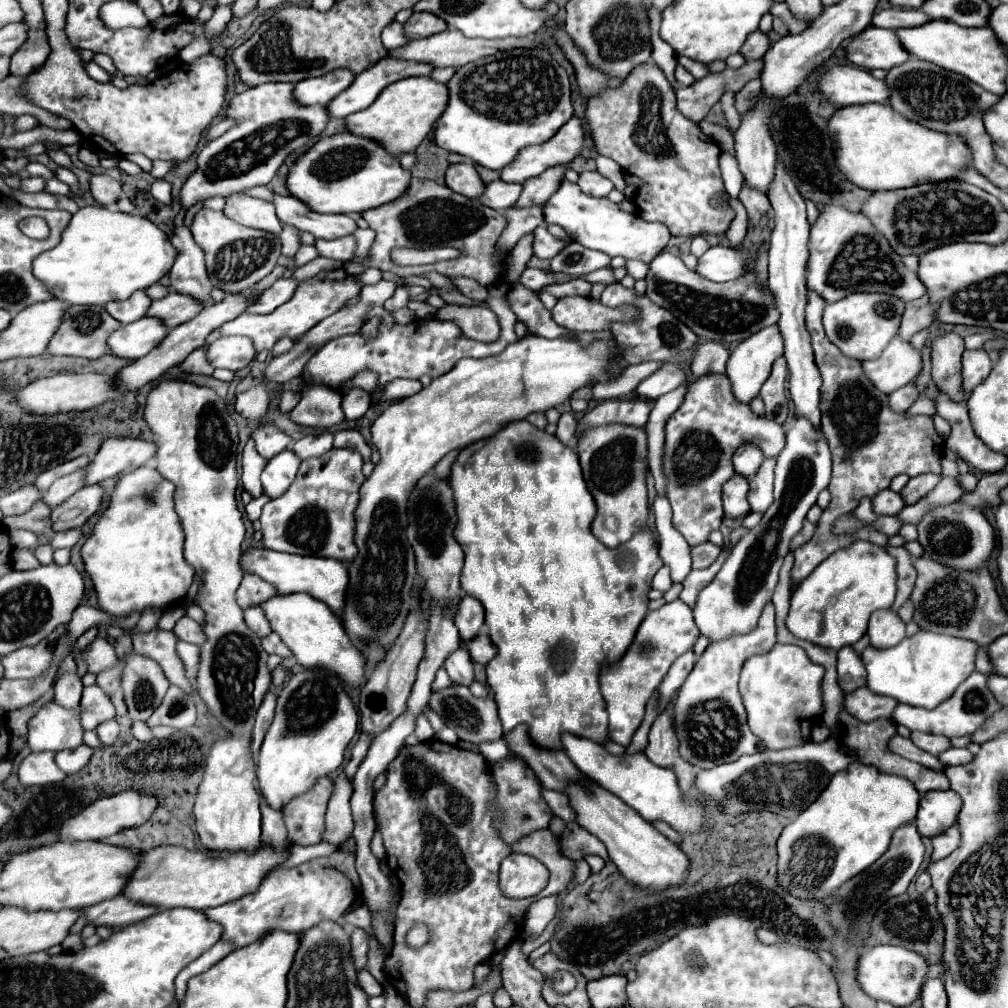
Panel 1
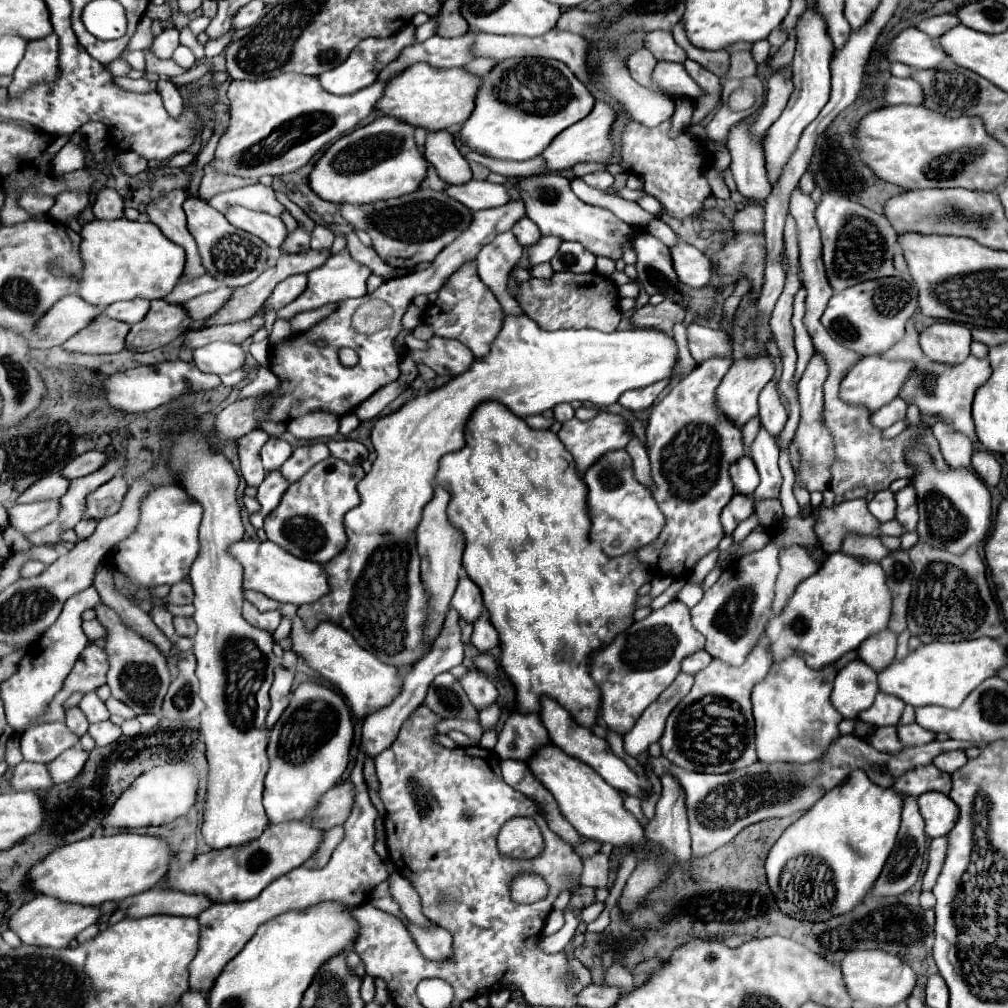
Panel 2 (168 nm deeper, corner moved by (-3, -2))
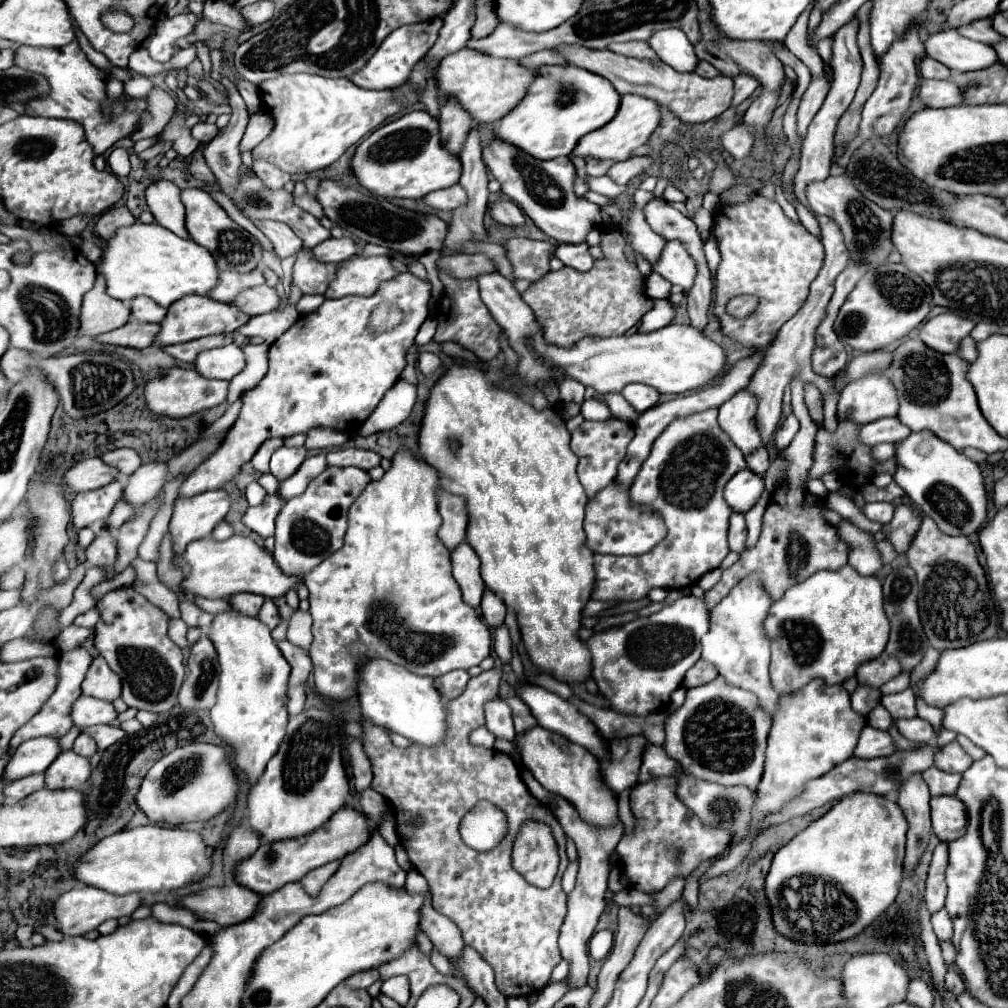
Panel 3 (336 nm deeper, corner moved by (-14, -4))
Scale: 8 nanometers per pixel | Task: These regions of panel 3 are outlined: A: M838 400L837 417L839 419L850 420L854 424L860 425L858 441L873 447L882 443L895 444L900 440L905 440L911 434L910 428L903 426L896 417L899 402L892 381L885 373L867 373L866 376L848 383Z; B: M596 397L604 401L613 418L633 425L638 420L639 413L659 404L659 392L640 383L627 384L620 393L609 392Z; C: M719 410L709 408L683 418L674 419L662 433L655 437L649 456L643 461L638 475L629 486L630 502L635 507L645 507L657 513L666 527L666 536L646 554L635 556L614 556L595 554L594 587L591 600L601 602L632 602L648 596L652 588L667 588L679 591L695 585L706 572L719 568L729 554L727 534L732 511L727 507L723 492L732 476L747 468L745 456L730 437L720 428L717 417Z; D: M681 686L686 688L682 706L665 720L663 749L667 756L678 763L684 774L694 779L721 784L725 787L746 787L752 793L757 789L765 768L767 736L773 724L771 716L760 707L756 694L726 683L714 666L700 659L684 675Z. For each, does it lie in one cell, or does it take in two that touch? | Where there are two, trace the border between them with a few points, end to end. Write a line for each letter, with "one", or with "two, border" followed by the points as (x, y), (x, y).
A: two, border (894, 417), (881, 417), (860, 425)
B: two, border (621, 393), (623, 398), (638, 413)
C: one
D: two, border (718, 676), (700, 685), (686, 688)

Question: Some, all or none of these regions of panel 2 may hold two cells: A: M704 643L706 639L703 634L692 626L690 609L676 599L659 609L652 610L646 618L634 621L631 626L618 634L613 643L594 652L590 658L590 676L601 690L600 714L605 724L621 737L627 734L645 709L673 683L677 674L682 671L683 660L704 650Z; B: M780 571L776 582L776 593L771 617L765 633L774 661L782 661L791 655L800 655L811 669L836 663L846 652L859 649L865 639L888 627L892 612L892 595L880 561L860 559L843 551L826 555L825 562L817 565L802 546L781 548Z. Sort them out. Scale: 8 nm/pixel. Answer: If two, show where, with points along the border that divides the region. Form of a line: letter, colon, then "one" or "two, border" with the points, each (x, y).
A: one
B: two, border (820, 565), (794, 589), (782, 611), (774, 615)

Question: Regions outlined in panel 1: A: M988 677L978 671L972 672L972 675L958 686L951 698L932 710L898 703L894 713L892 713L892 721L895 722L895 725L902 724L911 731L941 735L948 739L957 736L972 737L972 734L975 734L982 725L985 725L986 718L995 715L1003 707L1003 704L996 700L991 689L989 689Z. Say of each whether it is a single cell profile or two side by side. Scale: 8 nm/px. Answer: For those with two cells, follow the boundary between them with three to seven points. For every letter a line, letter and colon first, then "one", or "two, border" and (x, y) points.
A: one

